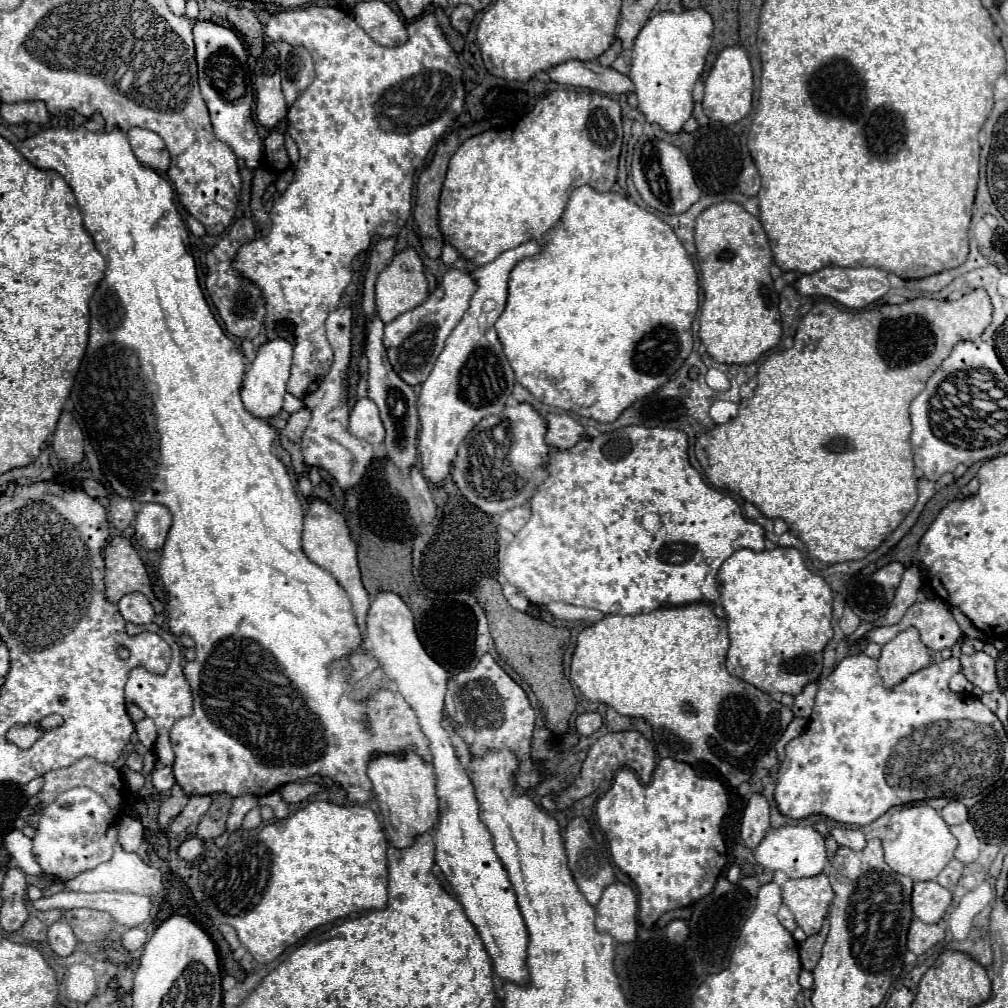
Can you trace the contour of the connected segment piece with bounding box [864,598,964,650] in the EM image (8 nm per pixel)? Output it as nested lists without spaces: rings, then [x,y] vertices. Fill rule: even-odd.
[[[938,598],[916,602],[914,606],[908,608],[908,612],[904,614],[904,618],[898,624],[886,626],[886,628],[872,628],[870,632],[866,632],[864,638],[868,642],[876,642],[876,644],[884,646],[896,634],[906,630],[908,626],[914,626],[920,632],[922,642],[930,650],[952,648],[958,640],[964,638],[964,632],[956,624],[948,604],[944,600],[938,600]]]

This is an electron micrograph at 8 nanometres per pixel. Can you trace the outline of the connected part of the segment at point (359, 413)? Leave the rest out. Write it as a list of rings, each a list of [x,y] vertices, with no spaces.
[[[360,398],[354,404],[348,420],[348,430],[352,436],[370,444],[378,444],[384,440],[384,424],[380,422],[378,408],[370,398]]]

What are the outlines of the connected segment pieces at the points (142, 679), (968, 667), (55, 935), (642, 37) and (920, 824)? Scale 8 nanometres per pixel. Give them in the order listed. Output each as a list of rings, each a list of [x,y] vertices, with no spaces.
[[[132,622],[126,624],[126,632],[128,632],[128,634],[140,634],[140,632],[144,632],[144,630],[160,634],[160,636],[170,644],[170,648],[172,648],[172,662],[170,662],[170,668],[168,668],[168,672],[166,672],[164,676],[160,676],[160,674],[148,674],[148,672],[142,670],[142,668],[132,670],[132,672],[130,672],[130,678],[128,678],[128,682],[126,682],[126,702],[140,706],[140,708],[144,710],[144,714],[156,722],[158,738],[156,738],[156,744],[154,744],[154,754],[156,754],[158,762],[162,762],[162,764],[166,764],[166,766],[172,766],[172,762],[174,762],[174,752],[172,752],[172,748],[170,748],[170,744],[168,744],[168,734],[170,734],[170,728],[174,726],[174,722],[178,722],[180,718],[192,714],[192,690],[190,690],[190,684],[188,684],[186,676],[184,676],[184,672],[182,672],[182,664],[180,664],[180,644],[174,640],[174,636],[168,634],[168,632],[164,632],[164,630],[162,630],[158,624],[154,624],[154,622],[152,622],[152,624],[144,624],[144,626],[138,626],[138,624],[132,624]]]
[[[974,652],[970,656],[960,656],[960,664],[962,664],[962,674],[982,692],[998,690],[994,658],[990,658],[986,652]]]
[[[60,918],[56,924],[48,930],[48,944],[58,956],[70,956],[76,948],[76,936],[72,934],[72,928],[64,918]]]
[[[702,8],[682,10],[680,14],[666,10],[654,14],[644,24],[632,48],[630,78],[636,86],[638,110],[642,110],[648,122],[660,124],[666,132],[676,134],[692,116],[692,88],[704,70],[712,46],[712,32],[712,18]]]
[[[904,806],[896,810],[886,828],[886,838],[882,840],[884,858],[894,872],[910,876],[916,882],[936,882],[936,876],[944,870],[944,866],[954,858],[954,850],[958,848],[956,838],[950,834],[950,826],[944,822],[940,812],[930,806]]]

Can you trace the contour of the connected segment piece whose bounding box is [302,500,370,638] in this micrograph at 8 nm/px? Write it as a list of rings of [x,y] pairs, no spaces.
[[[316,500],[306,516],[304,516],[304,532],[302,532],[302,548],[306,552],[306,556],[318,564],[320,568],[328,570],[336,582],[348,592],[350,600],[352,600],[352,608],[354,608],[354,614],[356,614],[356,622],[358,622],[358,628],[362,632],[362,638],[366,636],[366,614],[368,614],[368,608],[370,608],[370,596],[368,592],[364,590],[362,586],[362,580],[360,580],[360,570],[358,570],[358,560],[356,560],[356,544],[354,540],[350,538],[350,530],[346,526],[346,520],[340,512],[336,512],[330,504],[326,502],[320,502]]]

